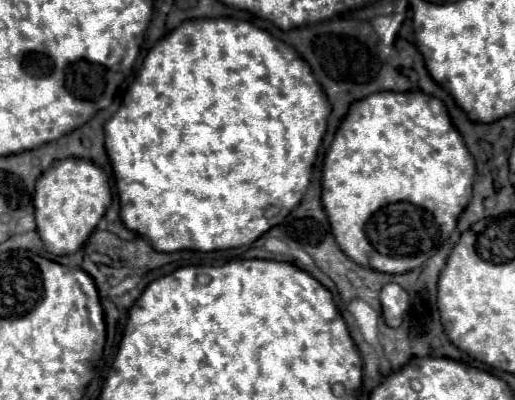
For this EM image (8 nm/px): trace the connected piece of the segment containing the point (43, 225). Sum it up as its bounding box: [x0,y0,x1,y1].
[34,157,112,255]

